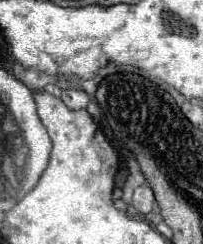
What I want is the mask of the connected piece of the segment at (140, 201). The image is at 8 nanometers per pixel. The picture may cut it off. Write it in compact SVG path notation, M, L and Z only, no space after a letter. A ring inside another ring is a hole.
M137 187L133 193L133 207L141 215L147 215L153 211L153 205L155 205L155 195L153 195L151 187Z

